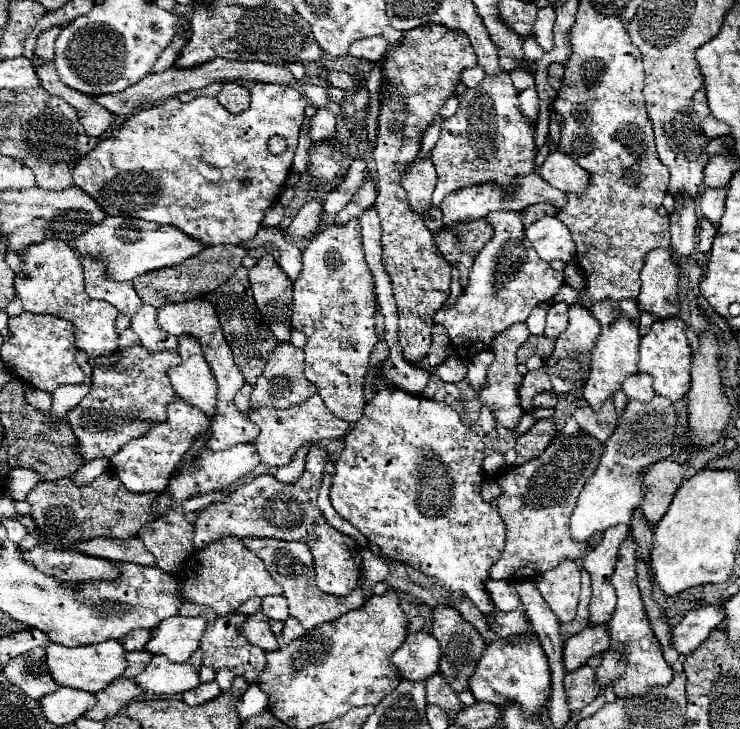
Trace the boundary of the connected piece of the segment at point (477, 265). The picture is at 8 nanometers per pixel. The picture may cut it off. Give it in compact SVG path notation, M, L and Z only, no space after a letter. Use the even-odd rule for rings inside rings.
M488 212L484 218L492 226L494 234L472 264L468 288L462 288L452 306L442 306L434 314L434 322L446 328L455 354L463 360L474 357L480 350L490 350L490 344L498 332L516 322L524 322L536 304L552 298L564 284L562 272L552 270L548 262L540 260L534 248L528 250L522 216L516 212ZM502 270L504 274L508 272L510 284L506 284ZM522 276L526 280L522 280Z

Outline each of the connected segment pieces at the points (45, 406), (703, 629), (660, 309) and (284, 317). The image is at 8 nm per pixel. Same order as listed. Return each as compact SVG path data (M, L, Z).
M28 388L26 390L26 400L28 400L30 406L40 408L42 412L48 412L50 404L52 404L52 396L48 392L38 392L36 388Z
M716 606L690 610L672 628L672 646L678 650L678 654L694 652L710 636L710 632L720 626L722 620L724 620L722 610Z
M650 250L640 272L642 290L638 296L638 308L650 312L656 320L668 320L676 316L680 308L678 274L680 268L672 262L668 250Z
M264 254L250 272L250 286L256 306L278 342L290 340L292 334L292 282L284 276L272 254Z

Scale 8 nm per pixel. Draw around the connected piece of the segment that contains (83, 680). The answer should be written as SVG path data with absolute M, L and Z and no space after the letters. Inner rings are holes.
M106 640L106 642L100 642L100 644L78 646L78 648L68 648L68 646L62 646L62 644L48 642L46 664L48 664L50 676L60 686L68 686L68 688L74 688L74 690L84 690L84 692L96 694L102 688L106 688L112 680L122 676L122 672L126 668L124 654L126 652L124 652L124 648L118 640Z

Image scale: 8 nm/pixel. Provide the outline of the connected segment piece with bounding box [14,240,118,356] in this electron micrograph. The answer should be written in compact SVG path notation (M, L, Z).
M44 240L24 248L20 254L22 272L16 276L16 294L24 304L26 312L50 314L64 318L74 324L76 346L90 356L118 350L116 332L116 308L110 308L104 300L92 300L86 296L82 280L82 264L74 256L72 248L62 240Z

